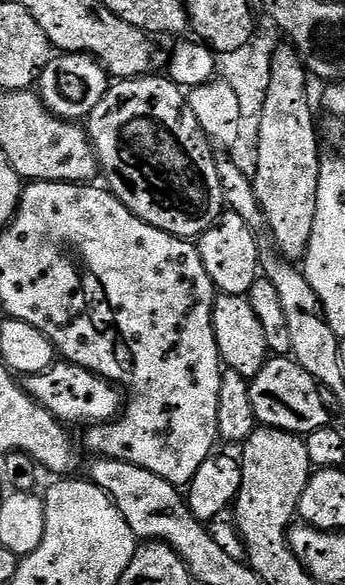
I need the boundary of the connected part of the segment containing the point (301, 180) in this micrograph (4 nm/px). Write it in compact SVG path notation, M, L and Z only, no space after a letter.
M280 44L271 58L271 79L264 101L263 116L259 128L259 156L252 183L258 205L267 220L267 228L274 237L277 250L287 260L306 257L308 240L312 236L312 220L316 220L316 188L323 159L318 158L320 130L314 126L314 114L310 111L310 94L306 91L308 75L306 66L289 44Z

